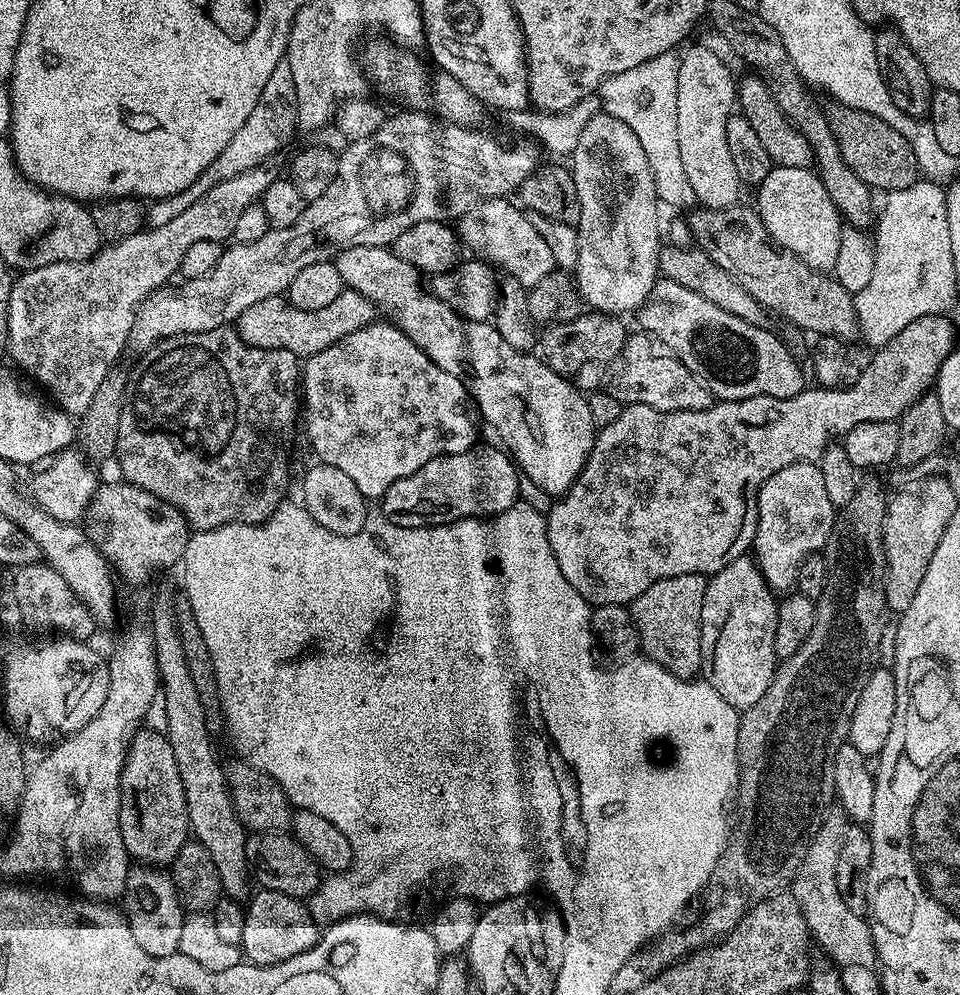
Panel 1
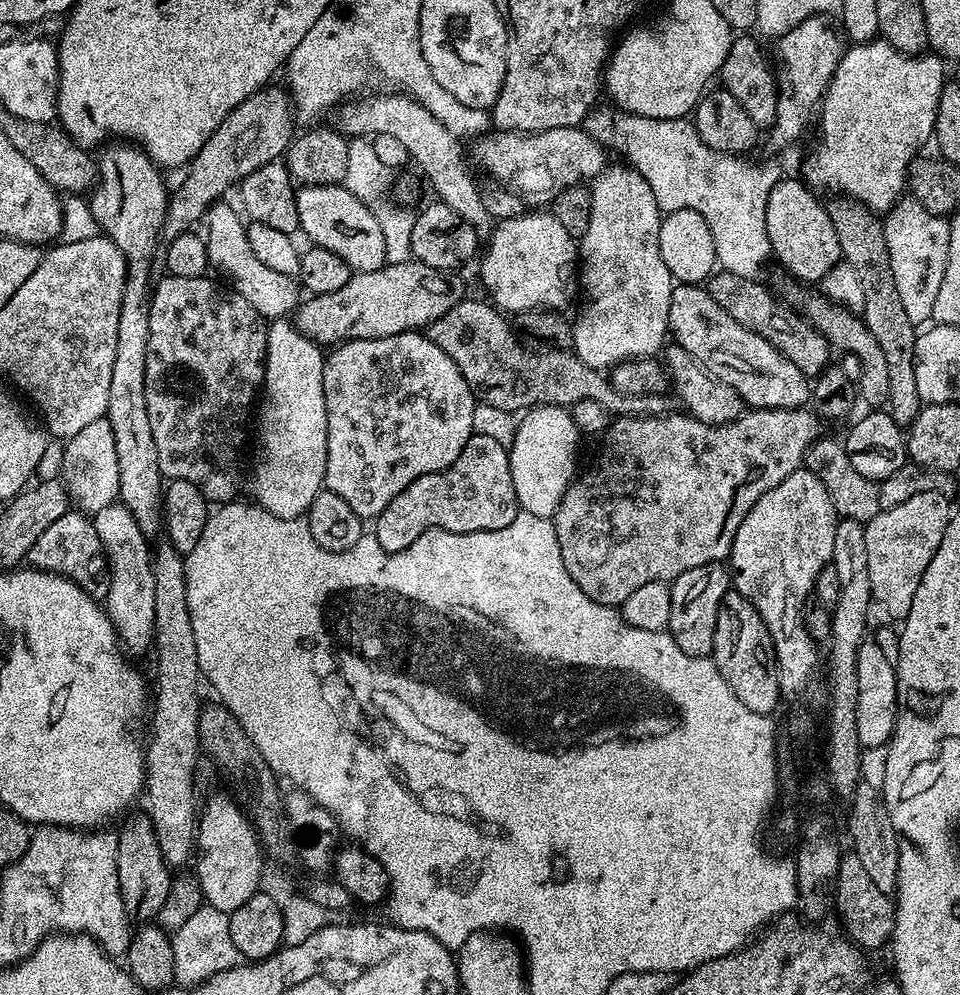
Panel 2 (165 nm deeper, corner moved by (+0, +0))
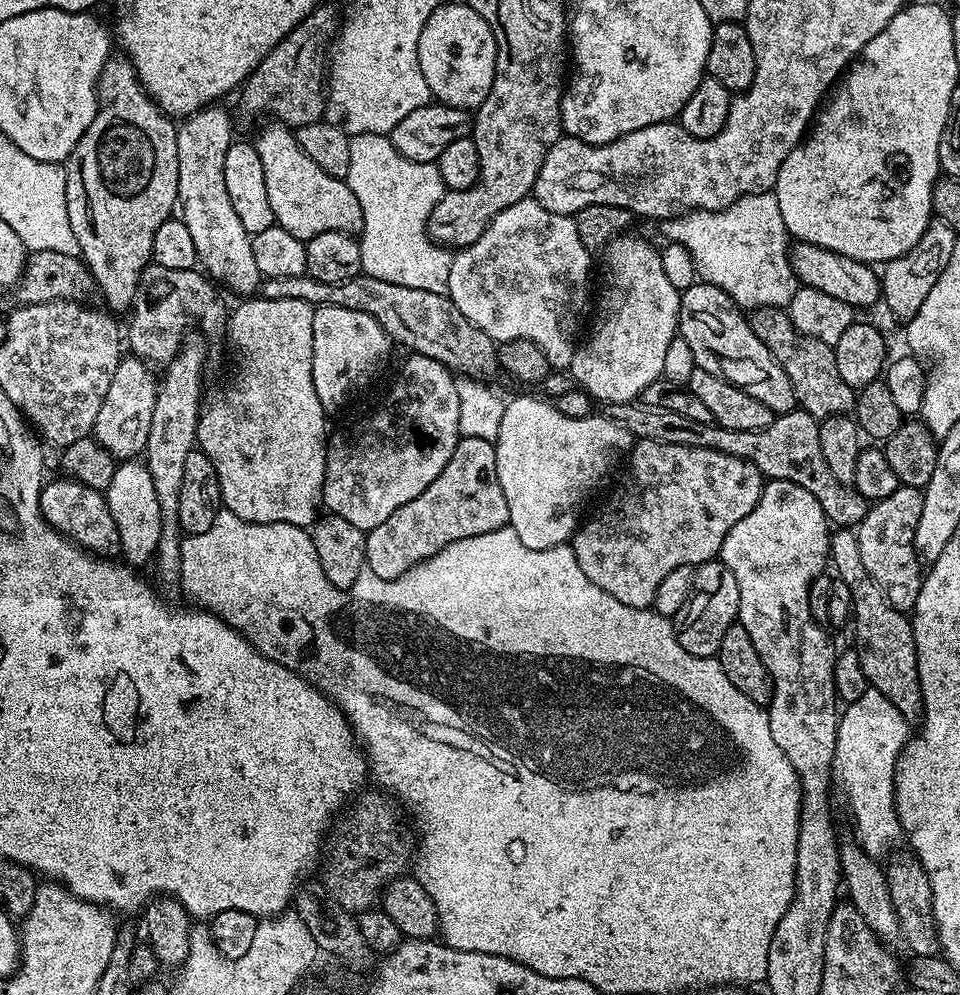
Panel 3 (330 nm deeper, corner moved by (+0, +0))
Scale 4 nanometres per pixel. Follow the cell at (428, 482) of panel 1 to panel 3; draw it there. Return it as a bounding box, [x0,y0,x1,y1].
[364,437,509,580]

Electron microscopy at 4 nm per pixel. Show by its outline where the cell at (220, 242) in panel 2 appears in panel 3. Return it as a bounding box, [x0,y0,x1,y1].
[177,104,262,296]

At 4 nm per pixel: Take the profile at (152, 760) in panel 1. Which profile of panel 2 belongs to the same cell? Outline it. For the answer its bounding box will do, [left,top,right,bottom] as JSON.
[118,814,173,926]

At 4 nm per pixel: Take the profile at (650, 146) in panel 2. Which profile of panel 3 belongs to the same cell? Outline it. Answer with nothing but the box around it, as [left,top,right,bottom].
[659,191,798,309]

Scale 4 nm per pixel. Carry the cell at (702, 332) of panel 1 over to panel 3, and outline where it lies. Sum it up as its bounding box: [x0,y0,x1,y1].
[678,282,797,414]

